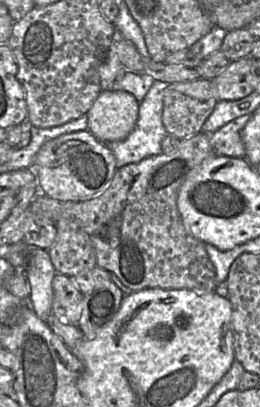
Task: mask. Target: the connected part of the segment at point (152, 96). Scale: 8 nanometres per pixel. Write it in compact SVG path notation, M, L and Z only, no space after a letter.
M154 80L139 103L138 119L133 131L124 140L106 144L115 156L118 169L163 153L161 142L167 131L162 122L162 99L167 85L166 82Z

